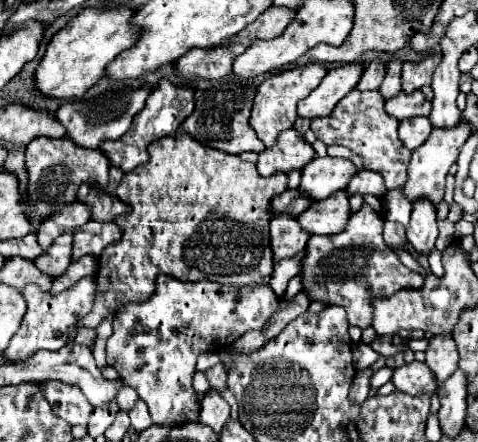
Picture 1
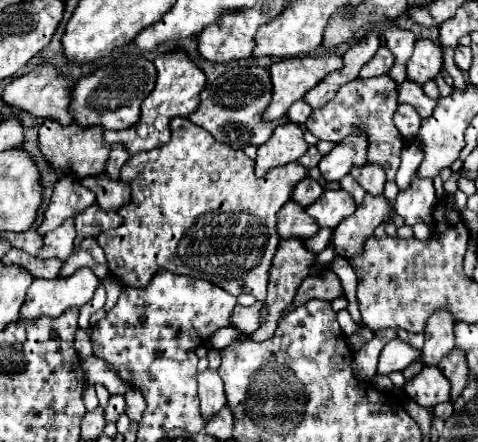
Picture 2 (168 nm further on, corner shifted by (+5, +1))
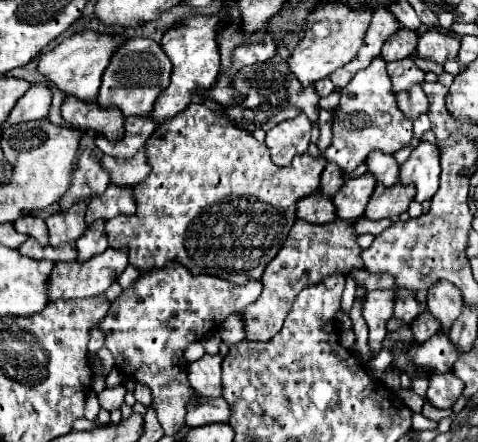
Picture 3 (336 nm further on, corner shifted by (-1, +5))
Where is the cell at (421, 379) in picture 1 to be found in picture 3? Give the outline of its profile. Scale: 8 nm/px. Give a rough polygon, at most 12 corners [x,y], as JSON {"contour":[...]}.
{"contour":[[452,373],[432,375],[426,401],[450,409],[462,395]]}

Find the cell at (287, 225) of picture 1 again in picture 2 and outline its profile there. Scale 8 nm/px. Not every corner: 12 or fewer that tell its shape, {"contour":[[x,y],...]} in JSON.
{"contour":[[288,201],[278,213],[280,239],[318,233],[306,207]]}

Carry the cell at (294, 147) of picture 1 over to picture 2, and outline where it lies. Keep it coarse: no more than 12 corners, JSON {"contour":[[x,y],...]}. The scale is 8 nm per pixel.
{"contour":[[296,123],[258,147],[256,177],[298,161],[308,149]]}

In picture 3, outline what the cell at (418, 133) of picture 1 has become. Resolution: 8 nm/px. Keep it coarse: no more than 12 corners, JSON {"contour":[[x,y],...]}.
{"contour":[[422,87],[396,95],[398,109],[416,119],[428,111]]}

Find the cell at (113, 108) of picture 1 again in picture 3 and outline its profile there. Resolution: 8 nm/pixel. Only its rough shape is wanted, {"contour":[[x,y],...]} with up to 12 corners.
{"contour":[[128,39],[102,75],[96,105],[148,115],[170,83],[158,43]]}

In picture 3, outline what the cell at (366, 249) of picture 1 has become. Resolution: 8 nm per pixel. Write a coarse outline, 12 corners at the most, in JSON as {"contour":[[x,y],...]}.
{"contour":[[378,183],[364,217],[382,217],[408,211],[414,187]]}

